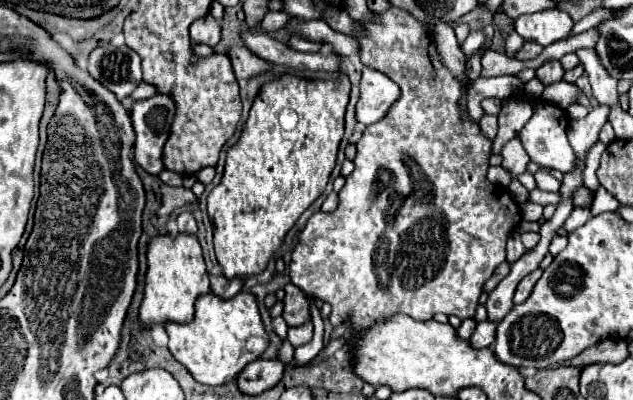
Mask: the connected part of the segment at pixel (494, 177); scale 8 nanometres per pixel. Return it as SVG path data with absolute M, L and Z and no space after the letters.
M489 167L489 175L487 175L487 179L489 179L491 183L495 183L495 185L503 185L503 187L507 187L507 185L511 183L511 175L509 175L503 167Z

